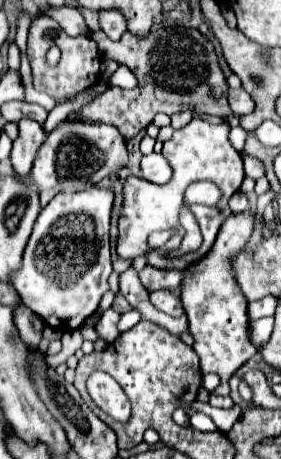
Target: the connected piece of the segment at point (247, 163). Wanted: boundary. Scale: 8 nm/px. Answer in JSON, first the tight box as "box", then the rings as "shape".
{"box":[243,153,265,180],"shape":[[[243,153],[243,165],[245,175],[249,175],[249,177],[254,180],[257,180],[265,175],[265,165],[263,165],[257,157],[253,157],[253,155]]]}

